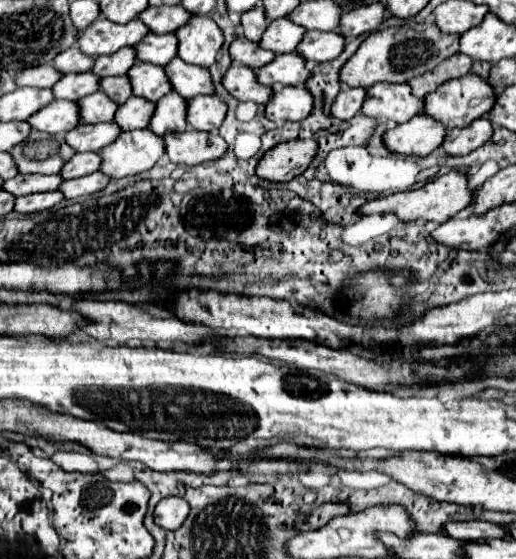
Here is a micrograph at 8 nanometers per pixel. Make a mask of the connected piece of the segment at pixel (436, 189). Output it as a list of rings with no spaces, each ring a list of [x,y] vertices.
[[[450,171],[446,175],[440,175],[434,181],[428,181],[424,187],[416,191],[404,191],[404,193],[394,193],[382,199],[372,199],[364,203],[358,213],[360,215],[374,215],[374,213],[394,213],[400,221],[434,221],[434,223],[444,223],[450,217],[454,217],[458,211],[470,207],[472,201],[472,189],[468,187],[468,179],[464,173]]]

